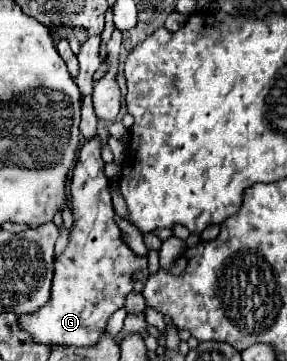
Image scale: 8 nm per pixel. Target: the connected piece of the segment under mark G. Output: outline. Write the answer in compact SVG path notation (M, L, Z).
M97 135L85 139L69 185L75 229L69 237L67 249L55 261L51 299L37 313L19 317L21 327L39 343L95 345L107 327L107 319L133 291L133 273L147 269L147 259L135 255L121 239L121 231L113 219L115 211L111 207L109 179L103 173L103 165L101 139Z

